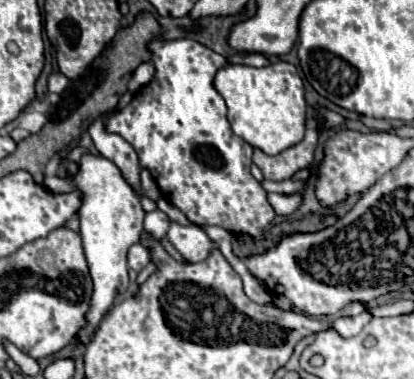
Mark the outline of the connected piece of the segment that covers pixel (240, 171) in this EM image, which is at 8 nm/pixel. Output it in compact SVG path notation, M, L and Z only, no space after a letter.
M193 39L151 41L149 49L157 69L155 77L143 93L137 93L127 107L107 121L107 131L121 135L133 145L139 155L141 169L151 173L161 195L183 211L191 223L217 225L233 235L249 235L253 241L261 241L265 237L265 229L275 219L275 211L267 201L267 191L251 175L253 147L231 131L225 101L213 87L213 77L217 69L227 65L227 59Z

